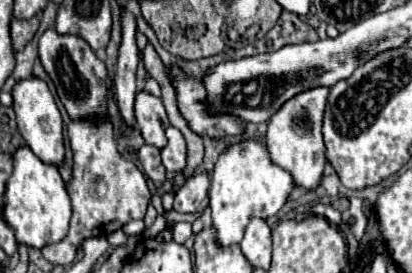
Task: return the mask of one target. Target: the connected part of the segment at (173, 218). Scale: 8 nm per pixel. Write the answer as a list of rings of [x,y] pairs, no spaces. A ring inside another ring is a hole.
[[[167,211],[167,213],[165,213],[167,227],[173,227],[173,225],[179,223],[179,221],[189,221],[189,223],[193,223],[197,217],[199,217],[199,213],[193,213],[193,215],[185,215],[185,213],[177,213],[177,211]]]

